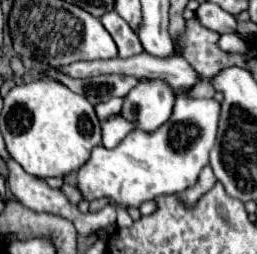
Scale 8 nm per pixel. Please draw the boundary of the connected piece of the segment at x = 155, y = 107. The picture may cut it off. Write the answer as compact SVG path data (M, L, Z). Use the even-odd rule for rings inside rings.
M141 80L123 100L121 116L137 124L143 132L153 132L165 124L173 112L175 94L163 80Z

